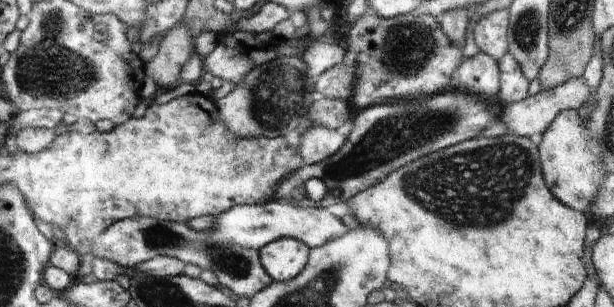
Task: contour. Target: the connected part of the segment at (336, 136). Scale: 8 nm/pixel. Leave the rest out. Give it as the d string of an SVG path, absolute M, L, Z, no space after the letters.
M309 126L299 136L298 154L302 156L303 165L313 165L333 156L346 140L347 138L336 129Z

